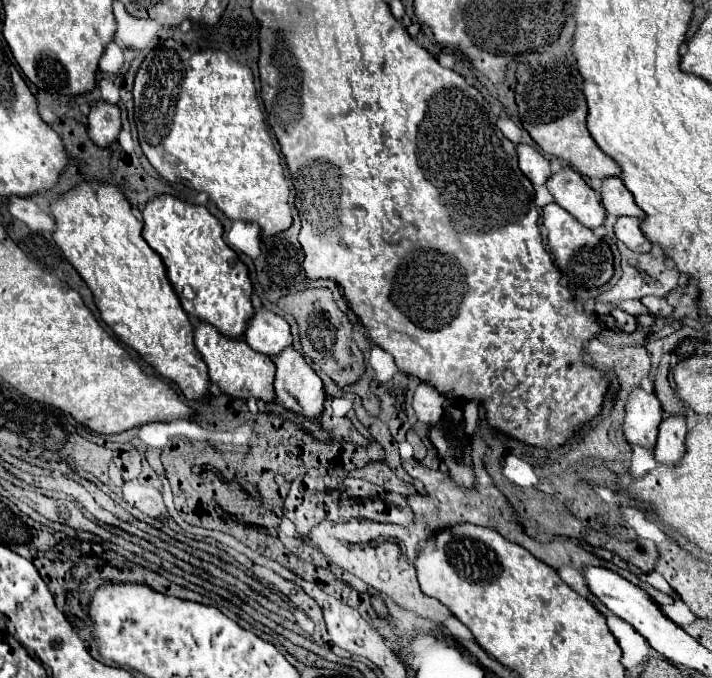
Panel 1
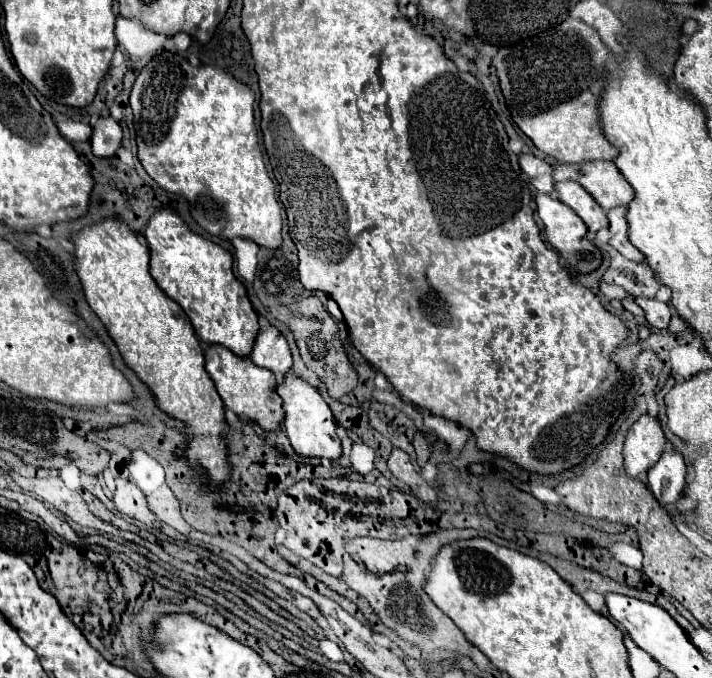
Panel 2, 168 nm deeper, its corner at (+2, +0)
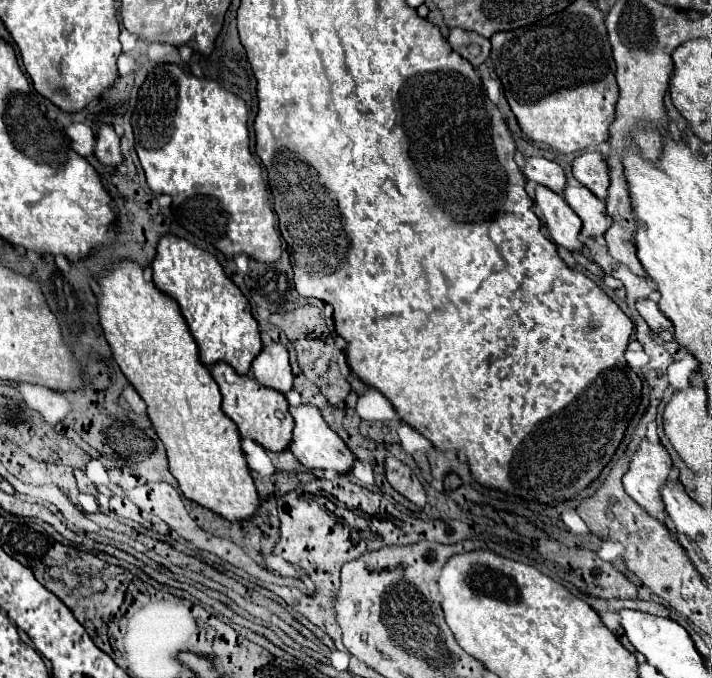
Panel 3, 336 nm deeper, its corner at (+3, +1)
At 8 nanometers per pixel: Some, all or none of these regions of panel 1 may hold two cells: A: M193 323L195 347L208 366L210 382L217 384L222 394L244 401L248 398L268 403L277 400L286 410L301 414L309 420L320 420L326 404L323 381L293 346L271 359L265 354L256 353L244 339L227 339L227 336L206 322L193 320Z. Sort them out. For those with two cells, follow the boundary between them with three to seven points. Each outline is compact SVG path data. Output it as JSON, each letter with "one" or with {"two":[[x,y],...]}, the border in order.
{"A":{"two":[[274,359],[273,390],[276,399]]}}

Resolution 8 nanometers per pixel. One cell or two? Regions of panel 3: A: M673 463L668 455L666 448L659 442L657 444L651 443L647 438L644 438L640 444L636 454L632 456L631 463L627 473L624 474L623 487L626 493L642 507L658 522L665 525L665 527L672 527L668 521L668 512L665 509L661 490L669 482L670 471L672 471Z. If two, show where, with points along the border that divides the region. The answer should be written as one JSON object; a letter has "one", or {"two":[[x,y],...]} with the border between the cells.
{"A":"one"}

